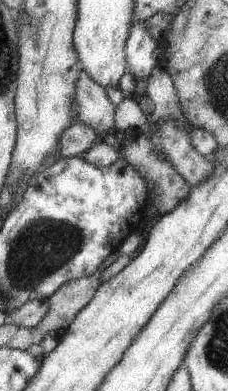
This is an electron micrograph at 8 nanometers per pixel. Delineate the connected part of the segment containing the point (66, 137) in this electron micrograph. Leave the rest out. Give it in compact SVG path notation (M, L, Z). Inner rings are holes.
M74 123L62 132L57 152L60 153L60 158L84 156L100 138L94 127Z

